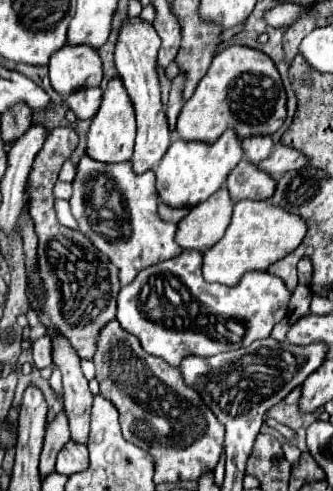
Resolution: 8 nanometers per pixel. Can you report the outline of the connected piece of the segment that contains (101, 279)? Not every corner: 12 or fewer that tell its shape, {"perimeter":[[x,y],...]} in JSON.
{"perimeter":[[49,133],[27,179],[49,337],[93,359],[115,317],[117,267],[55,215],[53,187],[75,151]]}

